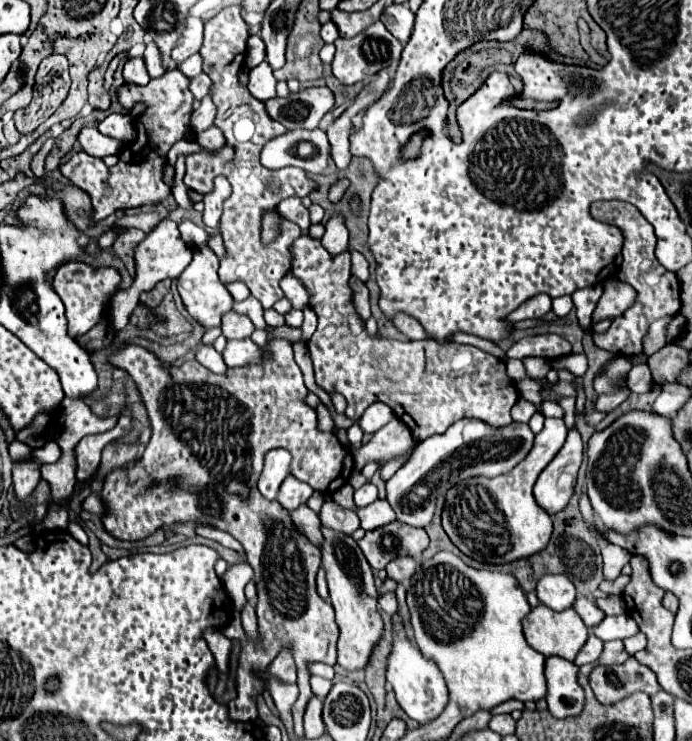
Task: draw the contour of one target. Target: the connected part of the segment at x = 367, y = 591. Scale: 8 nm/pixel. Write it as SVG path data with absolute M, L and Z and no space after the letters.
M321 527L323 543L321 543L321 567L325 569L331 603L335 607L337 625L341 629L337 643L337 663L347 669L363 669L369 663L369 653L383 633L381 615L377 609L377 589L373 585L373 569L365 561L357 541L347 533L337 533L329 527Z

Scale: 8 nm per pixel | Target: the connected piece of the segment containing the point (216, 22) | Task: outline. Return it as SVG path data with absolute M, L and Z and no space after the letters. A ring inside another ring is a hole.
M237 5L225 7L205 23L205 39L199 53L203 57L203 73L207 73L213 81L211 99L217 105L215 127L223 131L225 145L215 151L215 155L187 155L185 185L205 195L213 190L215 177L223 175L229 179L233 193L223 203L223 215L219 223L219 231L223 235L223 245L227 251L225 257L219 261L219 279L223 283L243 281L249 287L251 295L261 301L263 309L269 309L275 301L283 299L279 281L289 273L289 247L301 235L301 229L291 221L281 221L279 235L269 245L263 245L261 241L255 241L261 239L261 217L267 211L275 211L279 201L283 201L285 197L307 197L311 191L315 191L317 185L301 169L285 167L279 171L269 171L259 163L261 147L271 137L277 137L287 129L281 123L273 121L265 113L265 105L251 97L247 87L239 83L239 71L245 65L247 39L249 27L245 25Z

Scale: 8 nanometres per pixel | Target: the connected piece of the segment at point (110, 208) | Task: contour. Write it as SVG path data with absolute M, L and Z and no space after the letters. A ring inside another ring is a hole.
M165 71L163 77L151 79L145 87L137 85L123 85L119 89L119 101L125 109L133 109L137 101L147 103L147 111L137 119L137 137L135 141L127 143L121 149L119 163L115 167L105 167L103 159L89 157L87 153L73 153L73 157L63 163L59 169L63 177L67 177L73 185L83 189L91 197L93 207L93 221L107 219L119 209L139 207L139 205L157 205L161 203L171 189L163 183L163 169L167 163L167 151L171 145L179 139L185 139L185 135L191 133L189 117L191 117L191 105L193 95L189 91L189 79L179 71Z

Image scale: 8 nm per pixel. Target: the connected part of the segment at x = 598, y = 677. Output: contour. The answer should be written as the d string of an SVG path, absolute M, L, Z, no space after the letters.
M629 657L621 665L595 667L589 675L589 685L597 695L597 701L603 705L621 701L635 691L643 691L647 695L655 695L659 691L655 673L643 667L635 657Z

